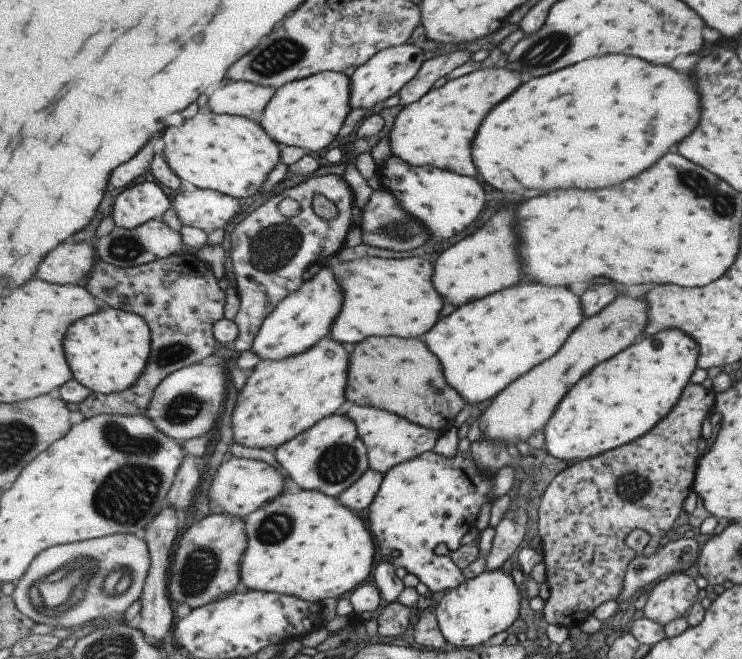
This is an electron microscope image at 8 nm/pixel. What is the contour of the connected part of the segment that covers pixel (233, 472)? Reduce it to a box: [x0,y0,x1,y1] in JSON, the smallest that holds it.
[208,457,288,518]

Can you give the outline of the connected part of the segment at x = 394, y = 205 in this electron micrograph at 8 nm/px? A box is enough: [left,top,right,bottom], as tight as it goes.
[359,188,431,252]

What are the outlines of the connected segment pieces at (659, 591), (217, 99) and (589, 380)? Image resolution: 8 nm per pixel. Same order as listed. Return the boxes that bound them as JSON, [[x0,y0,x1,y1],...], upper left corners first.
[[643,572,699,625],[209,81,277,121],[543,330,700,463]]

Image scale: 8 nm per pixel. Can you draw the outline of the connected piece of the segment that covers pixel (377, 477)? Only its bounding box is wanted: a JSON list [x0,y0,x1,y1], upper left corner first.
[339,468,384,512]

